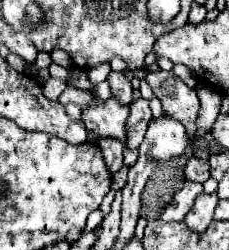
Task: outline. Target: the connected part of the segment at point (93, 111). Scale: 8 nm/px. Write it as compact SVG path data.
M96 98L94 106L88 106L82 112L82 122L86 124L86 130L92 134L120 140L124 144L124 164L132 166L138 158L138 148L128 148L128 136L126 136L128 116L130 116L130 108L118 104L116 98L108 98L108 100Z

